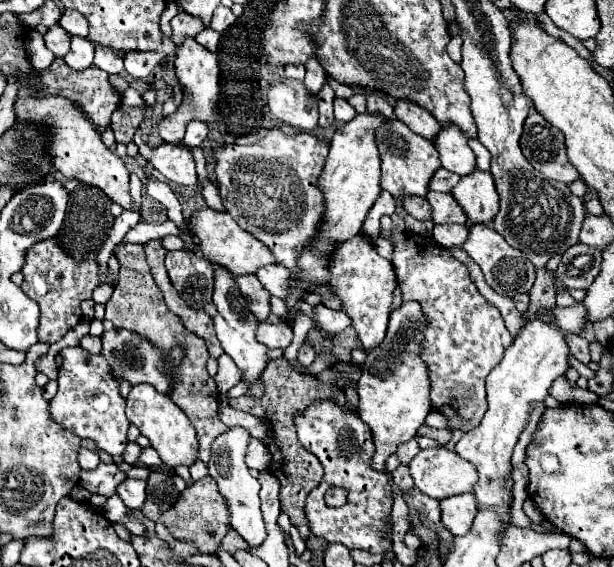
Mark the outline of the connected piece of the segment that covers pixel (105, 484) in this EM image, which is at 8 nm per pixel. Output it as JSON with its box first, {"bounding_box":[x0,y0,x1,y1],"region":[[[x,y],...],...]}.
{"bounding_box":[78,463,126,497],"region":[[[100,463],[92,471],[82,471],[78,483],[82,483],[82,487],[90,493],[98,493],[102,497],[112,497],[116,485],[124,479],[126,479],[126,475],[116,465]]]}

